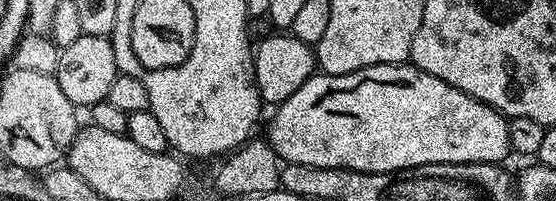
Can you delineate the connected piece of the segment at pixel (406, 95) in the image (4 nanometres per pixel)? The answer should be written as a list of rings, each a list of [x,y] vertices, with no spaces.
[[[377,64],[356,70],[352,74],[340,74],[328,76],[315,74],[309,76],[296,90],[296,94],[289,96],[286,101],[277,105],[274,121],[270,124],[268,141],[286,164],[303,164],[304,166],[316,166],[317,168],[351,168],[361,172],[401,172],[403,168],[419,168],[425,164],[498,164],[505,156],[511,155],[510,143],[508,142],[507,117],[497,112],[492,106],[448,86],[440,78],[436,78],[427,72],[405,64]]]

